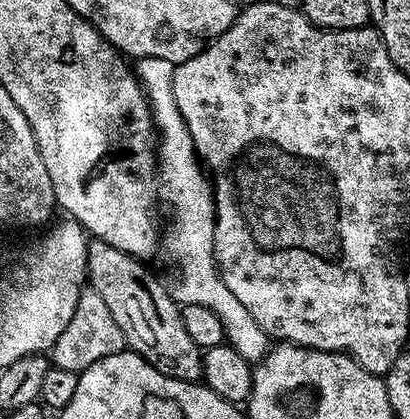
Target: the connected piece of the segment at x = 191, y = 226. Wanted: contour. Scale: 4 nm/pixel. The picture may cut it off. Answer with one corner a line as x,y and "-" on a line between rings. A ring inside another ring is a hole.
144,58
138,60
136,64
136,75
142,87
146,89
146,98
150,101
150,112
154,116
154,126
158,129
158,167
156,169
156,180
160,185
160,196
166,199
168,207
174,211
174,217
170,220
170,225
164,228
164,252
174,263
174,268
178,271
178,281
172,284
172,295
179,305
199,304
208,306
208,310
213,310
220,318
224,326
226,343
240,354
240,358
251,362
257,362
266,357
266,353
272,347
271,337
267,336
265,330
248,314
248,309
236,299
236,294
224,286
222,275
218,273
218,263
214,261
214,193
211,181
200,163
198,154
194,150
192,134
188,134
188,126
176,106
176,98
172,94
172,78
174,77
175,64
168,62
164,58

